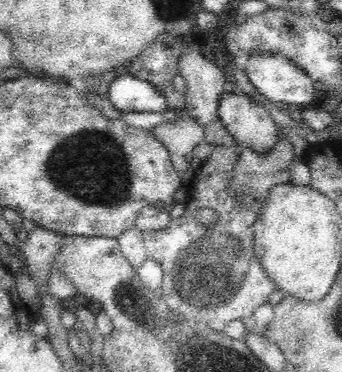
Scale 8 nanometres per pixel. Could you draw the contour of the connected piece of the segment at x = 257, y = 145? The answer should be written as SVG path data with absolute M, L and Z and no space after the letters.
M238 90L225 92L218 106L218 118L235 142L259 154L269 152L278 143L280 129L270 117L270 111Z

